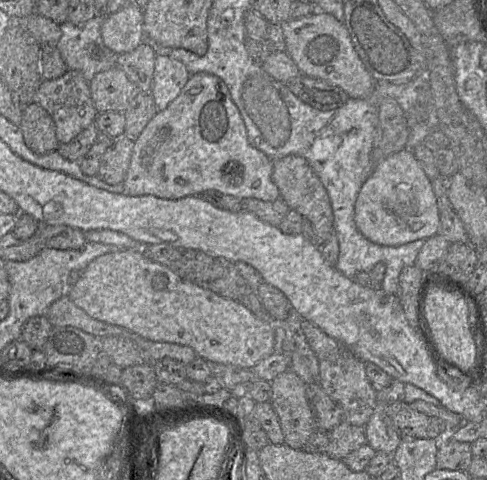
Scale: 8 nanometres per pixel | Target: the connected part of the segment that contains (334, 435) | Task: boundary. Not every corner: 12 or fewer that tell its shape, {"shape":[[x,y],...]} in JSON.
{"shape":[[342,421],[326,454],[343,460],[365,444],[364,427]]}

